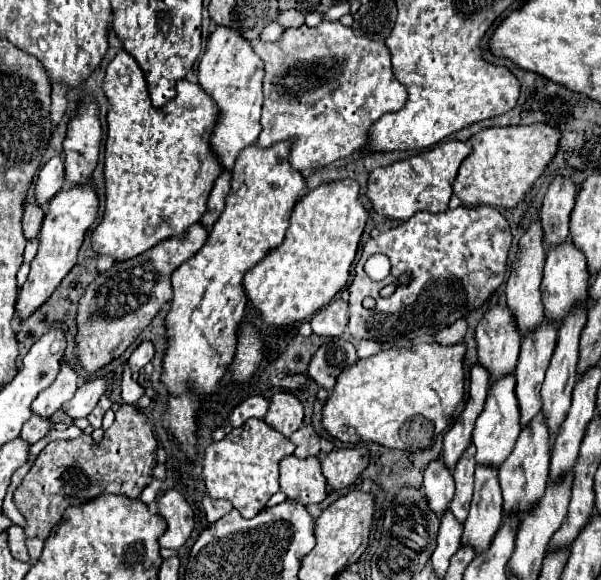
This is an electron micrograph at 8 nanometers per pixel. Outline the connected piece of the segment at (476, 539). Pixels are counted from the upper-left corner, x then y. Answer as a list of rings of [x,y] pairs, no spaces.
[[[476,467],[474,497],[470,515],[464,523],[462,543],[474,545],[476,551],[490,547],[494,533],[502,523],[502,493],[498,485],[498,471],[494,467]]]

